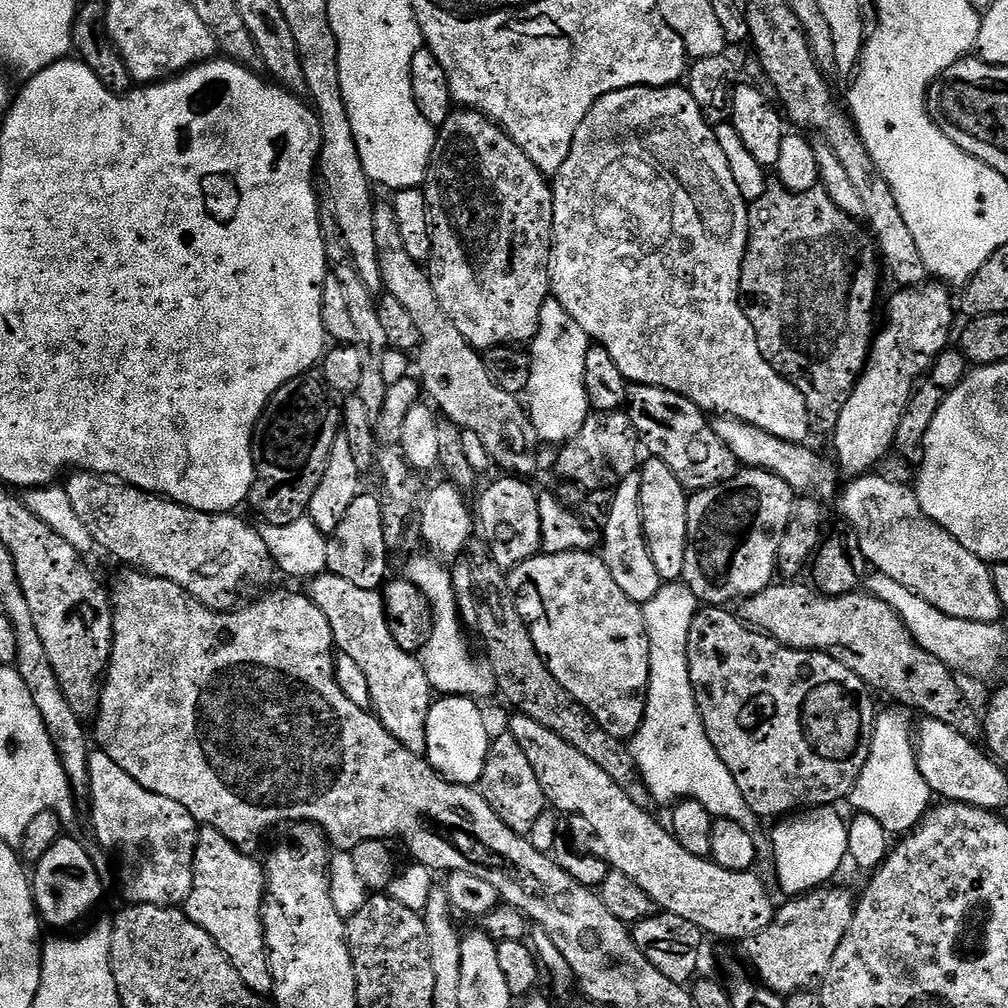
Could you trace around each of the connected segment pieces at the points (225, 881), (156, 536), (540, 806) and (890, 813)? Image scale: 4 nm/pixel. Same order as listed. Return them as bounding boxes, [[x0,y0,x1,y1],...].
[[186,826,273,998],[67,470,278,612],[478,734,546,836],[850,711,934,834]]

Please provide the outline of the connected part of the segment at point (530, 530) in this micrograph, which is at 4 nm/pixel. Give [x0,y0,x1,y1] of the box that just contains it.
[478,474,542,570]

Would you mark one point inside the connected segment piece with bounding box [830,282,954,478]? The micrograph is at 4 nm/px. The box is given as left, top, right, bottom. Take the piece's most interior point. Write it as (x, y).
(919, 323)

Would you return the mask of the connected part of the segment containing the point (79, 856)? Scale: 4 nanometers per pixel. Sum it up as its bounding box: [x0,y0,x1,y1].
[31,834,104,930]

